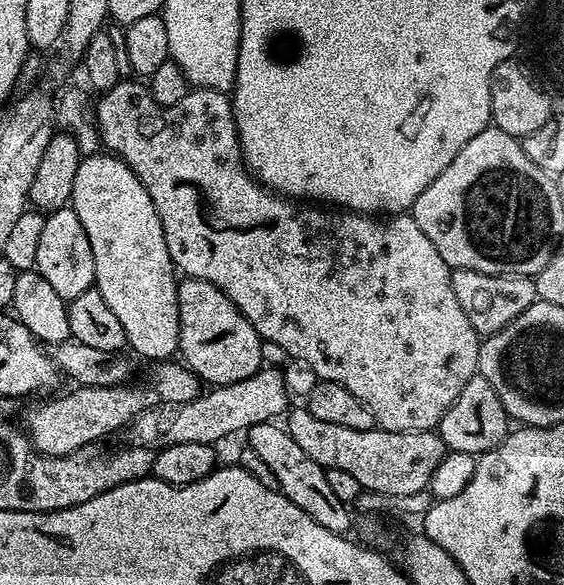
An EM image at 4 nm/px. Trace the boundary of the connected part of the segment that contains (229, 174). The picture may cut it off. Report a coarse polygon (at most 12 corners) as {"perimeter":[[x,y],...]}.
{"perimeter":[[232,100],[96,102],[181,275],[435,431],[480,368],[407,213],[301,204],[244,167]]}

